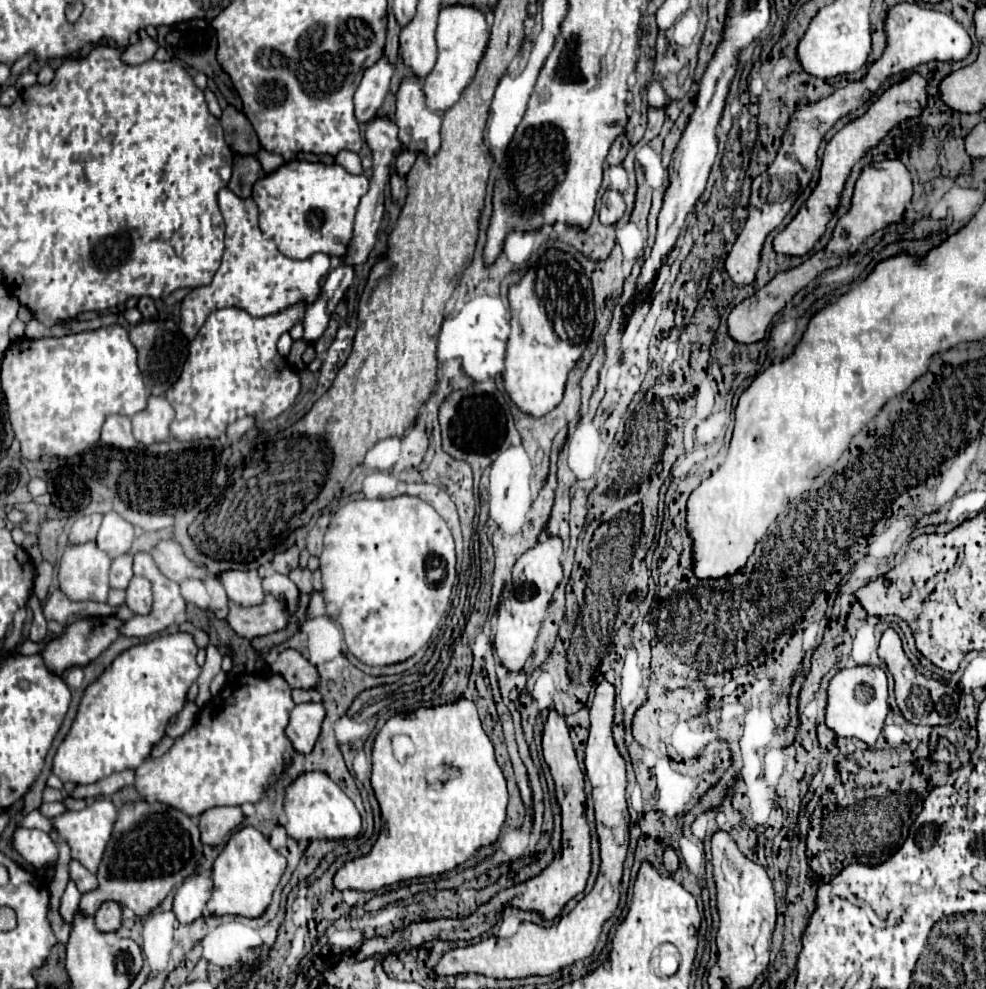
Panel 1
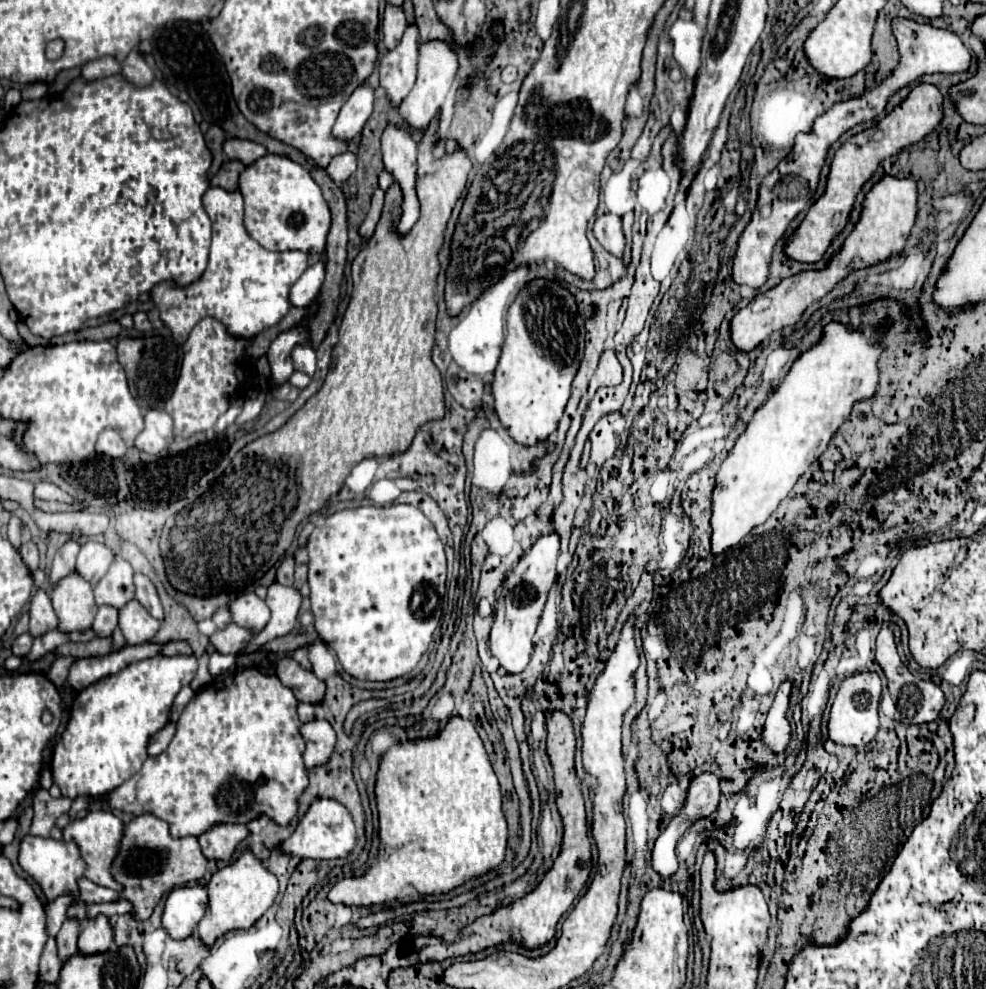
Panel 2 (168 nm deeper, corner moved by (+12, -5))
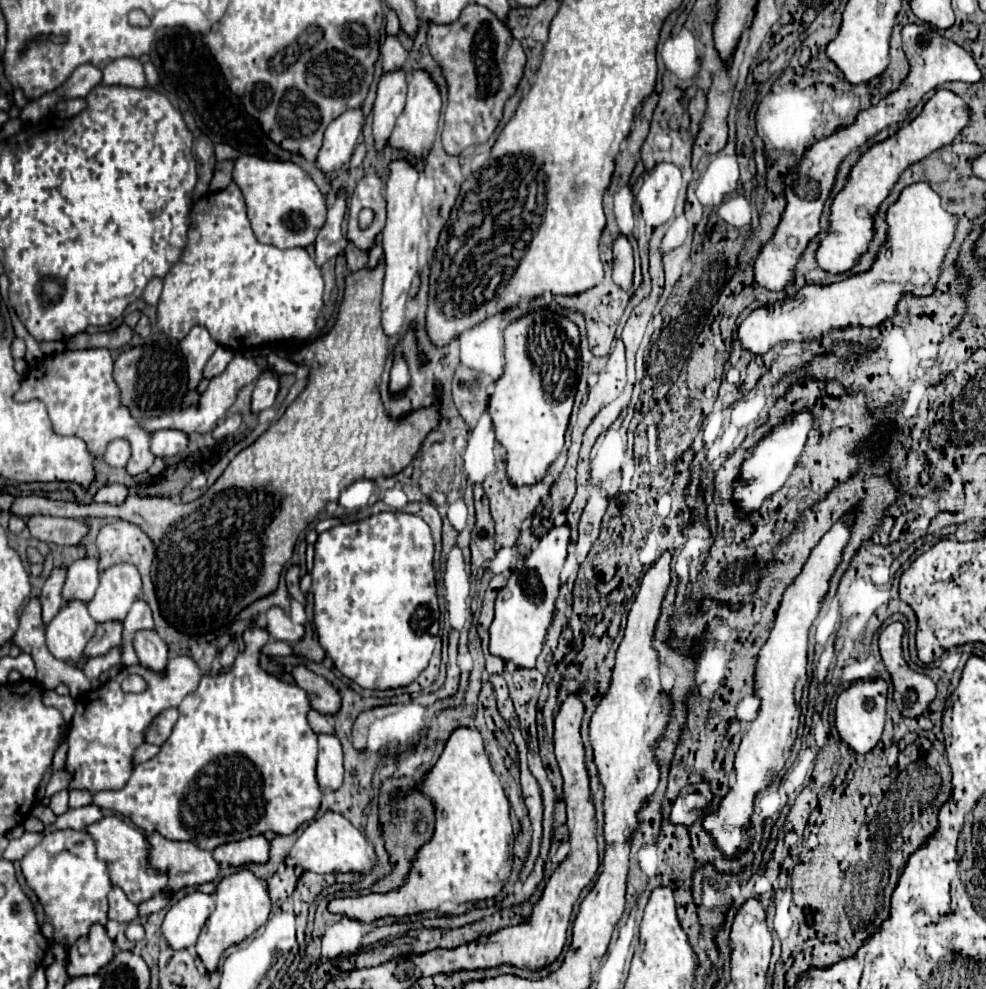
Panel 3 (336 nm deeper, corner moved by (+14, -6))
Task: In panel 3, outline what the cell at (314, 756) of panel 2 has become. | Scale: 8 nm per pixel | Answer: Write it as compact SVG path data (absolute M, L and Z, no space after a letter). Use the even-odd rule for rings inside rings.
M318 736L320 754L318 754L318 784L322 790L338 790L344 780L344 760L342 746L336 736Z

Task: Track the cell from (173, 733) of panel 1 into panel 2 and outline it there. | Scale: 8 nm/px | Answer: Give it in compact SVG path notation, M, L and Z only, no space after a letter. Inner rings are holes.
M170 721L170 723L166 723L158 733L154 733L154 735L150 737L150 743L148 743L148 755L154 757L154 755L162 753L162 751L168 747L168 743L170 743L170 739L172 739L174 735L176 735L176 723Z

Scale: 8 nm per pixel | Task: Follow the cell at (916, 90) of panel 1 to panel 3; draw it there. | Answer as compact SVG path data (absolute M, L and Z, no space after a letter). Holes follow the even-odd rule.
M938 90L926 102L926 106L918 118L914 118L896 136L872 146L866 154L862 154L858 164L852 168L848 184L832 202L830 232L822 240L822 244L816 252L816 260L818 260L820 268L824 268L826 272L832 272L832 274L844 274L844 272L852 270L852 266L866 254L866 250L874 238L874 232L876 232L874 216L876 216L880 204L890 196L890 192L896 186L896 182L900 180L902 172L908 166L926 158L928 154L940 150L942 146L952 144L952 140L968 126L968 122L970 122L968 104L950 90Z

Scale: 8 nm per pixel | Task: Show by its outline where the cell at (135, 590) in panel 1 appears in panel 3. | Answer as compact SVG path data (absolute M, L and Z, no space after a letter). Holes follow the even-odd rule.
M154 630L138 632L136 640L134 640L134 648L140 658L140 666L144 666L152 672L158 672L158 674L166 672L168 646L164 644L164 640L160 640L160 636Z

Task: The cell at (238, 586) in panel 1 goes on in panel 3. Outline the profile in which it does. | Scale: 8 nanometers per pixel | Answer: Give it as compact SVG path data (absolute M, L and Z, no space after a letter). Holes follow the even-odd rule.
M252 624L246 632L244 632L244 652L238 654L238 658L234 660L232 668L226 670L224 674L204 674L198 688L188 694L182 702L180 702L180 718L170 734L170 738L162 744L160 752L150 758L148 762L142 762L138 764L138 768L134 768L130 780L124 784L124 788L120 790L102 790L102 792L96 792L94 794L94 804L100 806L102 810L114 810L126 818L130 818L140 830L144 830L146 834L162 834L164 838L168 840L188 840L188 842L194 842L198 848L202 850L214 850L222 844L228 844L228 842L238 842L238 840L244 840L244 838L250 838L250 836L258 836L258 834L264 834L268 830L276 832L276 834L292 834L298 830L298 826L302 826L304 822L310 822L318 808L320 808L320 800L322 800L322 794L320 794L320 788L318 788L318 782L316 782L316 758L318 758L318 736L316 732L310 728L308 724L308 712L310 712L310 698L308 694L294 686L294 684L286 684L282 680L278 680L276 676L264 672L260 668L260 654L262 654L262 646L270 640L268 632L262 630L260 626Z

